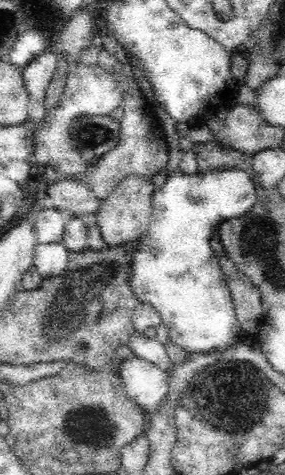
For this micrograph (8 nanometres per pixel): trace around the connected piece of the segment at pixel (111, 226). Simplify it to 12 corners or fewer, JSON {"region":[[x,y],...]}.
{"region":[[127,175],[96,211],[108,248],[139,242],[156,187]]}

